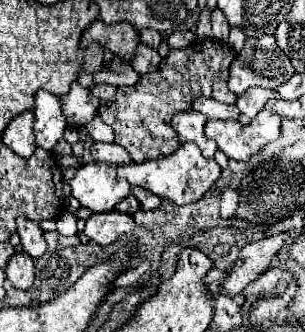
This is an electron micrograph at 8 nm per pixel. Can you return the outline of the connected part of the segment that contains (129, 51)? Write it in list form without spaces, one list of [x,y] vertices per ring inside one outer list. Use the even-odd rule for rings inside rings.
[[[94,21],[80,39],[82,47],[88,47],[90,43],[98,43],[104,49],[108,49],[114,55],[122,55],[122,61],[130,61],[138,41],[138,33],[130,23],[118,23],[118,25],[104,25],[104,21]]]

